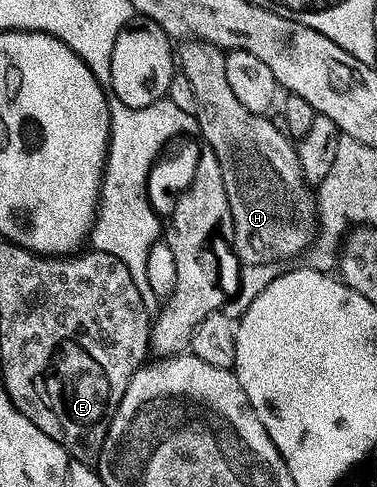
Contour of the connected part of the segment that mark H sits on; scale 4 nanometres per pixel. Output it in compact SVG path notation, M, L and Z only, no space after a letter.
M187 39L180 44L179 47L179 71L187 77L187 81L191 83L192 92L194 93L194 101L197 106L197 131L199 135L205 138L204 146L215 153L215 157L219 161L219 169L223 169L223 189L227 189L227 205L231 209L231 221L233 222L233 238L231 246L233 254L242 264L247 263L271 263L276 264L277 259L289 259L292 255L300 256L306 250L306 247L314 241L315 232L318 228L317 220L317 200L314 192L311 190L309 183L305 180L305 173L302 170L300 158L297 156L297 148L294 140L276 122L275 124L265 115L256 115L251 113L251 109L246 109L239 97L235 97L235 93L231 89L231 84L227 82L227 67L225 65L226 52L220 47L204 43L198 39Z

